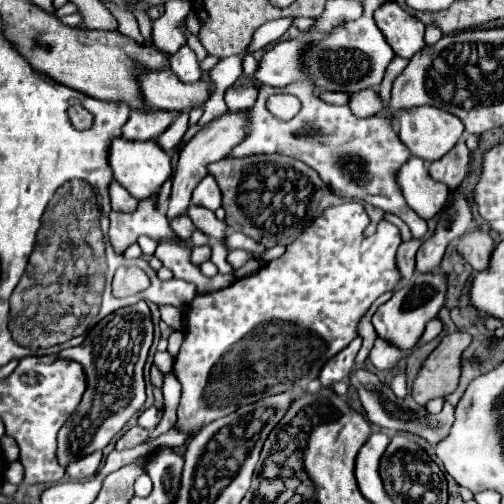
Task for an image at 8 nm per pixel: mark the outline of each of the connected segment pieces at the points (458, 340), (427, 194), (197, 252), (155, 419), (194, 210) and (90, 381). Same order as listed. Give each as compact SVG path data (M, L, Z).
M455 332L445 336L429 354L411 390L411 396L419 404L427 404L431 398L445 398L457 388L461 376L461 354L469 342L469 334Z
M411 156L407 160L407 164L401 166L399 174L397 174L397 182L403 190L403 196L407 200L407 204L423 218L429 220L435 214L439 214L449 198L449 188L441 182L435 182L429 172L427 166L421 158Z
M197 246L197 248L193 248L193 254L191 254L191 262L193 264L203 264L203 262L207 262L211 258L211 248L209 246Z
M151 406L151 408L147 408L147 410L139 416L137 424L139 424L141 428L153 430L153 428L159 424L159 420L161 420L161 410L159 410L159 408L155 408L155 406Z
M191 206L189 214L187 214L193 224L197 226L197 230L201 230L203 234L215 238L215 240L225 240L227 236L227 224L223 220L217 220L217 216L201 206Z
M139 302L129 308L119 308L103 320L99 320L87 334L81 346L67 348L59 356L79 362L85 368L87 392L75 414L59 430L57 460L67 468L73 460L91 452L103 450L113 436L127 424L127 420L139 412L145 402L143 366L153 342L153 322L147 302Z

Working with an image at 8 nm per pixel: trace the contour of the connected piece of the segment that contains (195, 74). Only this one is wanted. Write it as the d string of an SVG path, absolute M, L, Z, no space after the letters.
M185 44L181 46L175 54L171 54L169 58L171 62L171 70L185 82L197 82L201 78L201 68L197 64L195 52Z

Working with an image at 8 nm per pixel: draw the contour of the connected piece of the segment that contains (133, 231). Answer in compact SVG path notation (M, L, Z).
M155 196L141 200L133 214L111 212L111 228L109 228L109 242L115 254L123 254L135 240L145 234L157 242L175 238L169 222L161 210L155 208Z

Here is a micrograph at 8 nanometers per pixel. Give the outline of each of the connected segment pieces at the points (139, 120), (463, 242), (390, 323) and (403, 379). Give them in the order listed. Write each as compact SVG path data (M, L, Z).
M151 110L151 112L131 112L127 124L123 126L121 138L127 140L153 140L157 138L173 120L173 112Z
M469 230L457 240L459 254L477 272L481 272L485 266L489 266L489 256L493 252L493 246L495 244L493 244L489 232L485 232L485 230Z
M441 272L439 274L415 274L407 288L395 290L393 298L389 302L385 302L383 306L379 306L379 310L373 314L373 326L379 334L379 338L387 340L389 344L393 344L401 350L413 348L417 344L417 340L421 338L425 324L429 320L433 320L439 314L439 310L443 308L445 292L447 292L445 274L441 274Z
M401 372L401 374L397 374L393 380L391 380L391 390L393 390L393 394L397 396L397 398L405 398L407 396L407 374L405 372Z

